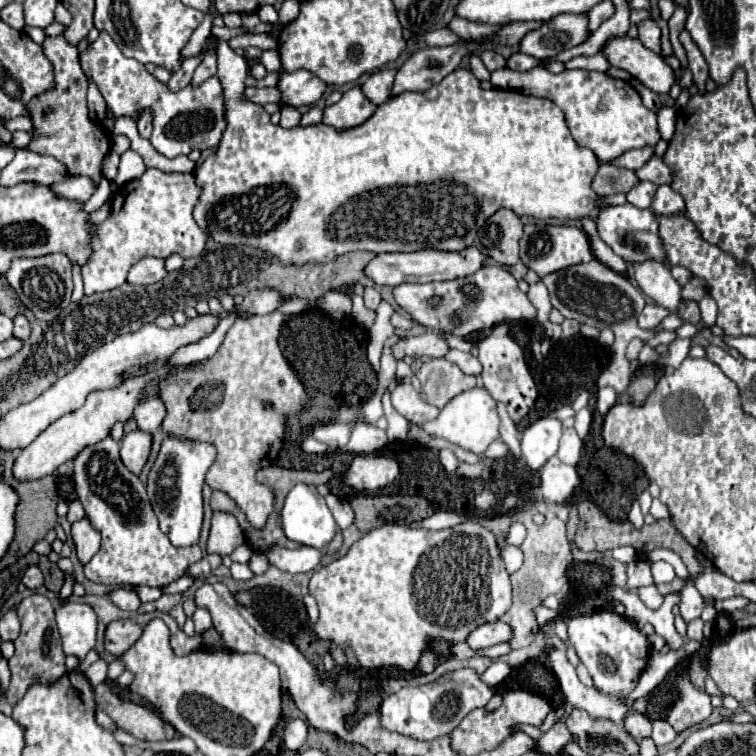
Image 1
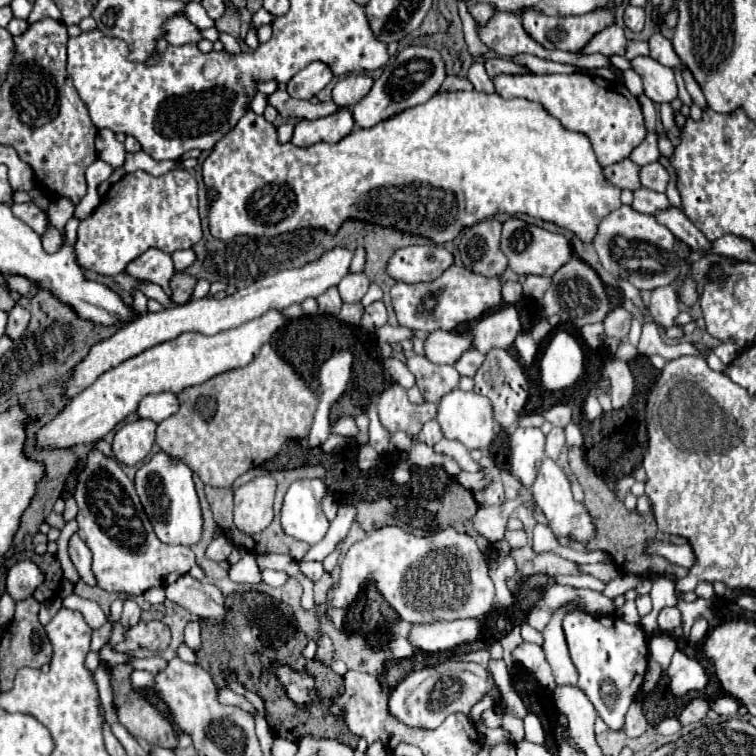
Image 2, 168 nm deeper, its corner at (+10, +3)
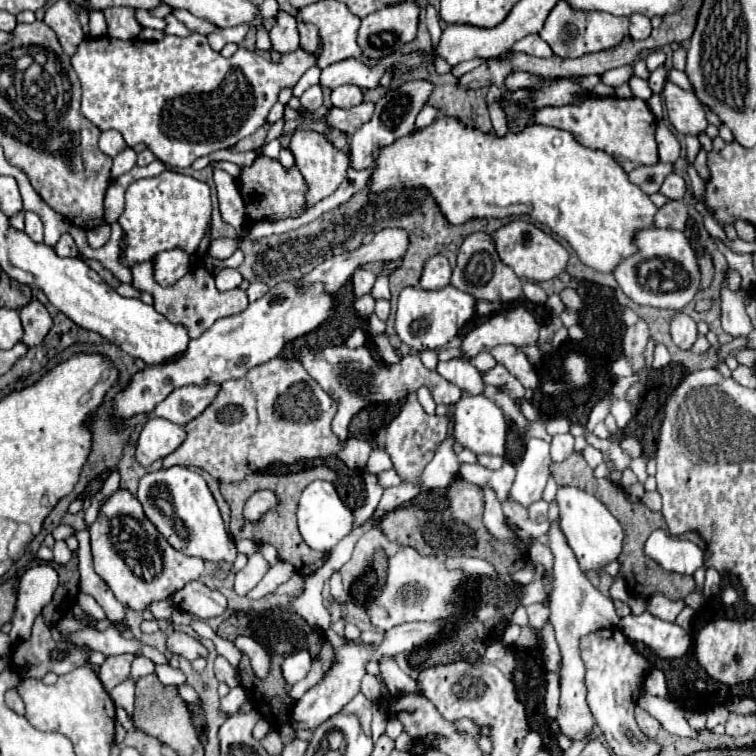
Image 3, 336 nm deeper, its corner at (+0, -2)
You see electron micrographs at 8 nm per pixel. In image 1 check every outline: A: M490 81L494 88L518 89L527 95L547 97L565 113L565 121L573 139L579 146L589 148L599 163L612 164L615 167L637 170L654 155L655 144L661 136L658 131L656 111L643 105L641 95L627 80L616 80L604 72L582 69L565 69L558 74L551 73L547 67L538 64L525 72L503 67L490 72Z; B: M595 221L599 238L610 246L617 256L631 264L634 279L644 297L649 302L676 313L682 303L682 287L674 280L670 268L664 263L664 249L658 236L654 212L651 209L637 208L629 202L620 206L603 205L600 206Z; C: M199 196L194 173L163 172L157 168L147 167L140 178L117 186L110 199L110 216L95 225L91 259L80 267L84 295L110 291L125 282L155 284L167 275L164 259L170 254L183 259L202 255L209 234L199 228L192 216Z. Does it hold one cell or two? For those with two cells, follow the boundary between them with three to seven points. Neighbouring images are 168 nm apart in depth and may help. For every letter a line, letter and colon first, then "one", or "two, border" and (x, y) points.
A: two, border (653, 147), (645, 145), (627, 149), (608, 163)
B: two, border (629, 263), (648, 258), (660, 260), (663, 263)
C: two, border (163, 259), (160, 257), (144, 256), (127, 271), (126, 281)

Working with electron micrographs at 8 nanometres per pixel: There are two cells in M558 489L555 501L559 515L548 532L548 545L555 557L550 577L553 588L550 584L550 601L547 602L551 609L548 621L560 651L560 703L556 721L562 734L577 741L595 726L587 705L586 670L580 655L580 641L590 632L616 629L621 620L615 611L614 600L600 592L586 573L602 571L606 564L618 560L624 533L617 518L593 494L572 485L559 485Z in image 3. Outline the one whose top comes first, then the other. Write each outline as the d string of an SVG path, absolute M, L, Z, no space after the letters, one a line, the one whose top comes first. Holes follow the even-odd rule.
M559 485L558 489L555 499L559 510L557 521L567 545L584 573L602 571L606 564L618 560L621 554L624 539L621 524L593 494L572 485Z
M556 520L548 532L548 545L555 557L553 574L553 588L550 584L550 601L547 602L551 609L548 621L553 627L557 645L560 651L560 703L556 721L560 731L569 736L572 741L577 741L588 735L595 726L590 708L587 705L587 688L585 685L585 667L580 655L580 641L590 632L601 629L616 629L621 620L615 611L614 600L603 594L581 570L573 551L567 545L563 532L559 529Z

